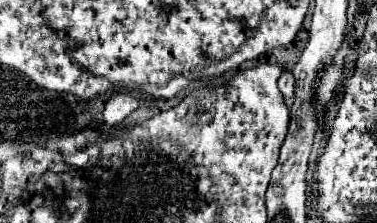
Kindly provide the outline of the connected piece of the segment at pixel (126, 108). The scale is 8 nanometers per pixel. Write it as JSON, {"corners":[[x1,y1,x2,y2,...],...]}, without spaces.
{"corners":[[116,93,112,99,106,103,104,113,102,113,102,123,108,127,120,125,134,109,138,107,138,101,132,95,126,93]]}

